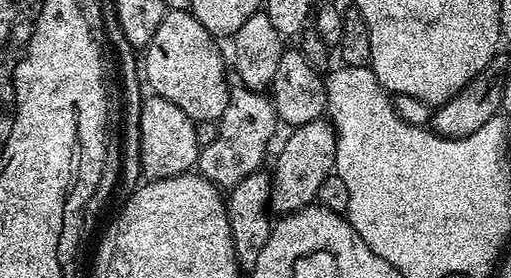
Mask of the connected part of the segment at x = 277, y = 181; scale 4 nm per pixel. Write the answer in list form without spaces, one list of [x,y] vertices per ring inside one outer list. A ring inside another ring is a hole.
[[[330,120],[296,125],[283,141],[279,158],[275,161],[275,173],[271,177],[271,207],[276,214],[286,215],[304,209],[318,198],[321,183],[333,172],[337,155],[335,127]]]

